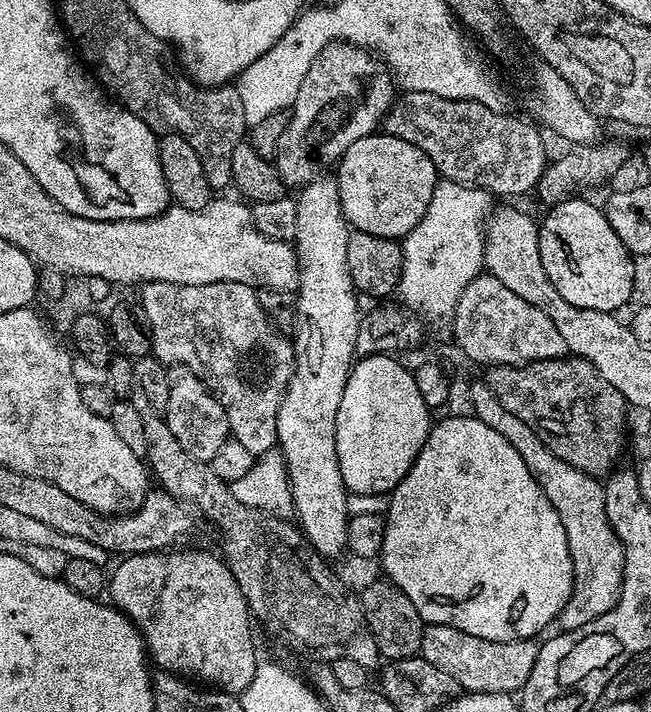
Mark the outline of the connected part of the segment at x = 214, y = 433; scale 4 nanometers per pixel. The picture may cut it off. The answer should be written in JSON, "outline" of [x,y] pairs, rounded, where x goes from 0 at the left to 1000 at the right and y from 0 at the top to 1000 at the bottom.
{"outline":[[[258,517],[258,567],[250,573],[249,583],[267,608],[267,615],[273,615],[280,632],[306,646],[326,647],[353,615],[343,567],[332,560],[307,527],[290,517]]]}

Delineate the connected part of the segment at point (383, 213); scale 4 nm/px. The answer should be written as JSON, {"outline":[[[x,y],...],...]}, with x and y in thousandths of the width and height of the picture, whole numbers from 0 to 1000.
{"outline":[[[594,188],[550,194],[525,216],[521,236],[515,250],[522,258],[522,282],[536,316],[548,326],[581,329],[581,334],[601,337],[614,337],[648,312],[673,257],[667,228],[642,205],[630,205],[630,199]]]}

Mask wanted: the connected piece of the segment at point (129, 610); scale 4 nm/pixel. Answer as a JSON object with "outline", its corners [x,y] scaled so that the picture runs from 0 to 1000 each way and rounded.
{"outline":[[[247,772],[210,775],[189,782],[163,820],[171,847],[183,854],[198,874],[215,886],[226,920],[241,940],[269,944],[278,952],[303,949],[320,963],[339,972],[372,975],[393,945],[396,923],[393,904],[387,900],[390,871],[381,847],[349,792],[326,775],[276,775],[283,772]]]}

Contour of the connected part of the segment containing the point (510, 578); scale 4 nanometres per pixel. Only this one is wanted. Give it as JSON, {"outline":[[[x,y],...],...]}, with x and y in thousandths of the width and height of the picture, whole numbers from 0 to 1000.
{"outline":[[[688,584],[662,597],[657,614],[630,660],[611,677],[611,683],[602,687],[596,697],[596,716],[590,733],[593,739],[593,756],[587,761],[587,772],[581,782],[581,792],[590,796],[588,808],[636,846],[636,857],[642,857],[647,871],[653,878],[677,876],[679,879],[697,879],[697,885],[710,885],[710,890],[728,890],[728,896],[747,896],[753,902],[783,902],[785,899],[814,899],[828,895],[828,888],[840,876],[853,872],[856,862],[869,851],[879,827],[879,779],[876,767],[869,761],[869,739],[857,728],[857,716],[845,711],[845,699],[826,683],[826,677],[814,666],[808,649],[796,639],[796,632],[765,610],[765,604],[753,604],[747,593],[740,593],[731,584]]]}

